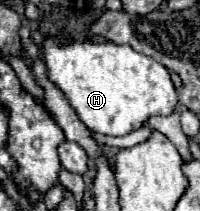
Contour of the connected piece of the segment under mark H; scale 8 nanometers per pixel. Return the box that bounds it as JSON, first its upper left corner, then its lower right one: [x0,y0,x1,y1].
[42,36,178,136]

